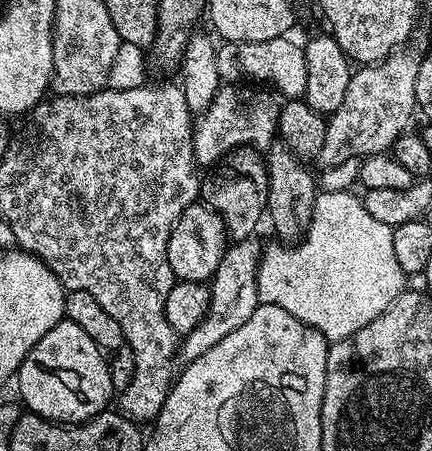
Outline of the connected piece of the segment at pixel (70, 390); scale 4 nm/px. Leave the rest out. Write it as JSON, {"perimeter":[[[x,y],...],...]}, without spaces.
{"perimeter":[[[69,321],[57,323],[25,356],[19,366],[17,383],[22,405],[32,414],[40,414],[48,422],[78,424],[95,418],[108,409],[113,398],[111,377],[104,351],[93,344],[82,328]]]}

